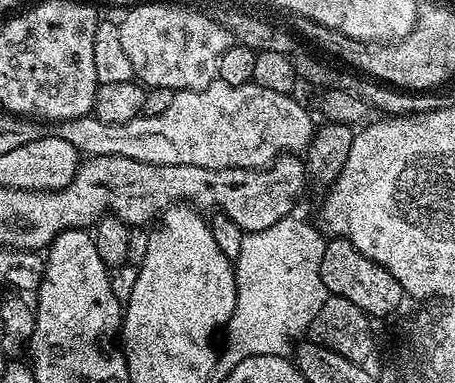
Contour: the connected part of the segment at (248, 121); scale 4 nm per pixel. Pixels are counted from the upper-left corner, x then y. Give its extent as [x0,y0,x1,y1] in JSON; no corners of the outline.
[57,80,316,170]

